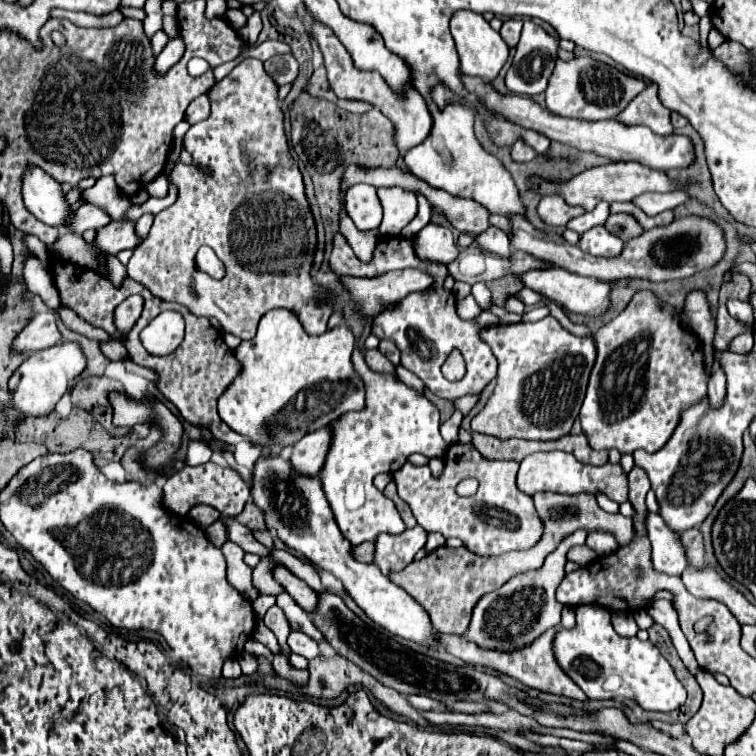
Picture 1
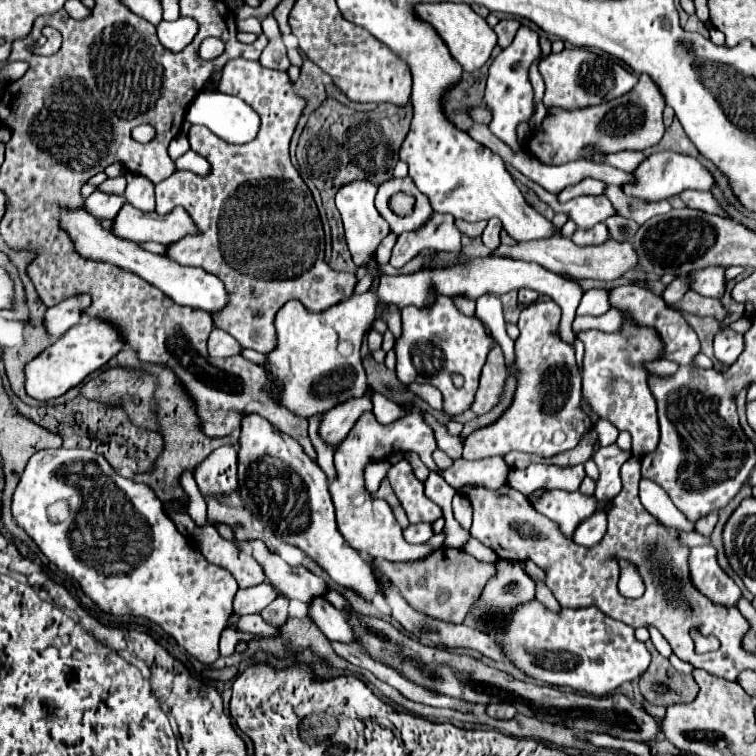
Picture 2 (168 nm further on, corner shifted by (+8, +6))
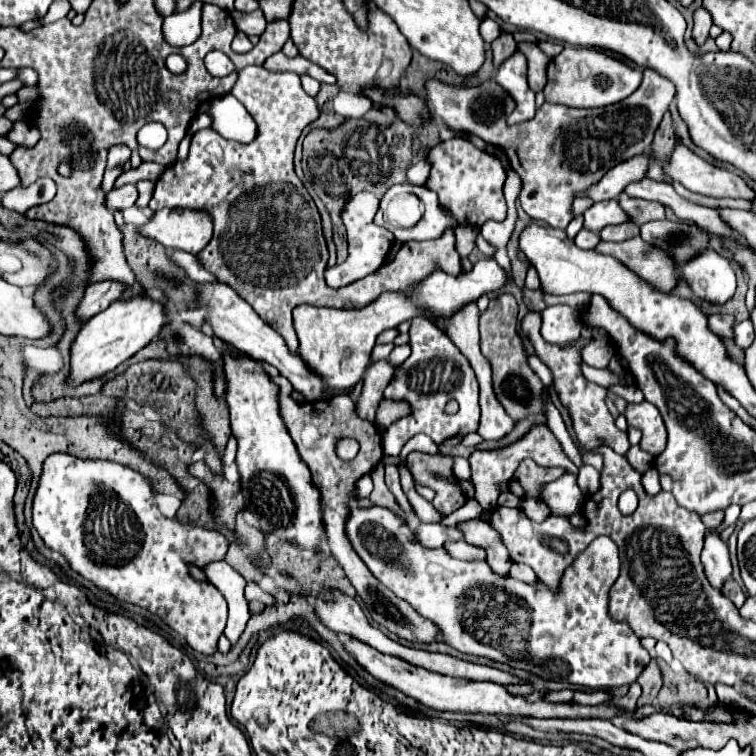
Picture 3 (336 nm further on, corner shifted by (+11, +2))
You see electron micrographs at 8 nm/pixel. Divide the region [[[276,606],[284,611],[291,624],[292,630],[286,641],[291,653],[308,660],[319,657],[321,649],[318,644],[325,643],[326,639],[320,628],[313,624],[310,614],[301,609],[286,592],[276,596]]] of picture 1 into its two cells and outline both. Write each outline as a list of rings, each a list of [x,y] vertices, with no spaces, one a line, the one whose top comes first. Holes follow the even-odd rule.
[[[282,592],[276,596],[276,606],[284,611],[285,616],[287,616],[287,619],[291,624],[292,630],[306,633],[318,644],[326,642],[320,628],[317,628],[317,626],[313,624],[310,614],[307,614],[305,610],[301,609],[301,606],[295,602],[288,593]]]
[[[291,630],[286,641],[291,653],[302,655],[305,659],[314,659],[320,656],[320,647],[309,635],[298,630]]]

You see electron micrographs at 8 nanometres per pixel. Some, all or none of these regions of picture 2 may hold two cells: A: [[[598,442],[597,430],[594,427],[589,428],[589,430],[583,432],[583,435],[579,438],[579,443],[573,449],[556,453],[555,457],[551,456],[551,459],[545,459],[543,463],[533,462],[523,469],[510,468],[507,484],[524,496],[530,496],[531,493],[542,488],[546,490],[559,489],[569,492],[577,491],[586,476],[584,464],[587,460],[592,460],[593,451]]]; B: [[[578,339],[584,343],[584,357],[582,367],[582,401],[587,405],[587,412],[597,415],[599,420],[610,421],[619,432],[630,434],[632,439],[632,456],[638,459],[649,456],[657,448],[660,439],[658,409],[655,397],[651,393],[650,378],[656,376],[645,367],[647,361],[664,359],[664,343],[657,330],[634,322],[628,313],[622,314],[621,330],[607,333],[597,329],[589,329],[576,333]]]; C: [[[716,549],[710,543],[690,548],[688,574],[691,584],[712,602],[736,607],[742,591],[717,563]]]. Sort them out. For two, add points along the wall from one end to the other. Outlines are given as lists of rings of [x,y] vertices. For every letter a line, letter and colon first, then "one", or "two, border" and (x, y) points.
A: two, border (542, 463), (552, 463), (560, 466), (577, 463), (583, 464)
B: one
C: one

